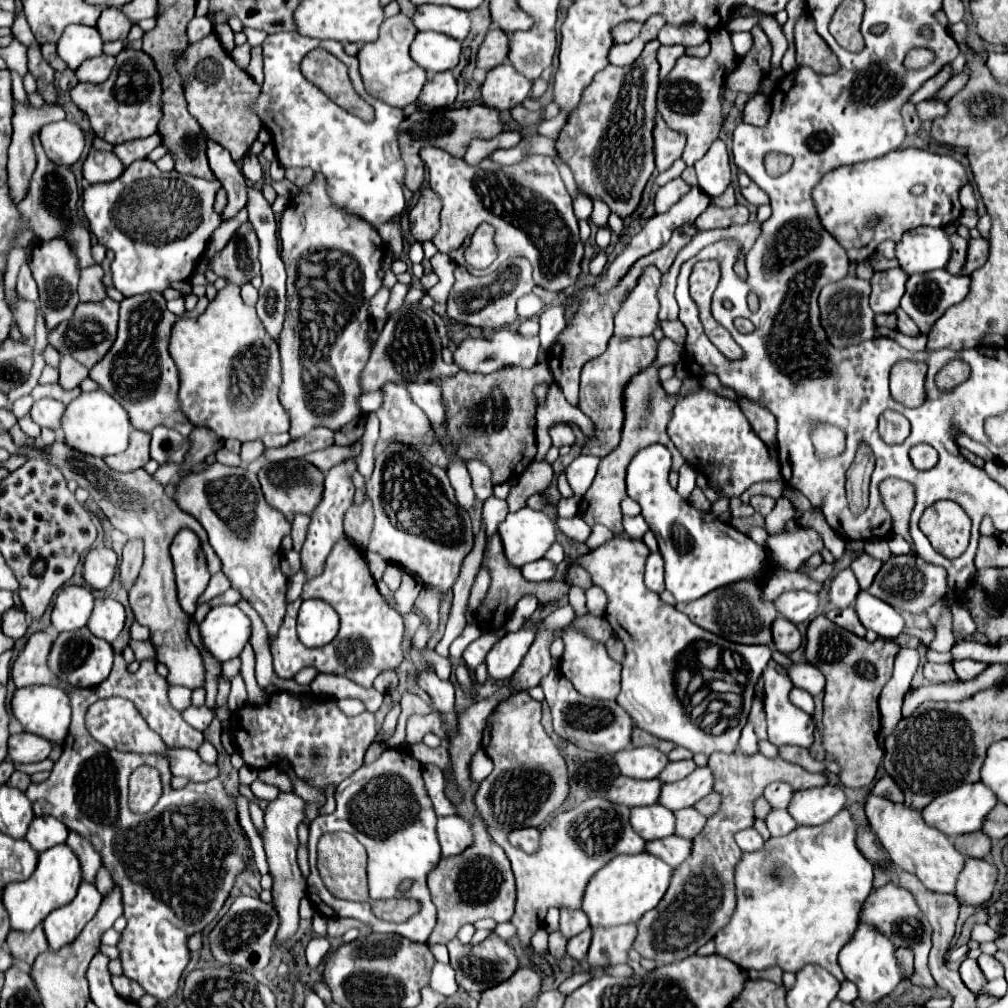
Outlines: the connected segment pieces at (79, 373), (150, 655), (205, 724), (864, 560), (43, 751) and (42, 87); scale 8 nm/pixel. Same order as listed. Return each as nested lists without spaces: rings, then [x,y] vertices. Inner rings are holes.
[[[63,356],[61,364],[59,364],[59,374],[61,374],[61,378],[59,378],[61,388],[73,390],[79,386],[81,380],[85,380],[89,376],[89,370],[83,364],[79,364],[77,360],[73,360],[71,356]]]
[[[131,640],[129,646],[133,648],[135,658],[137,658],[139,662],[143,662],[143,660],[157,660],[157,650],[155,650],[155,646],[153,646],[151,642],[137,642],[137,640]]]
[[[203,704],[203,706],[189,706],[185,712],[183,712],[183,718],[197,730],[205,732],[213,720],[213,712]]]
[[[861,554],[857,560],[853,560],[851,570],[855,572],[861,590],[867,590],[871,586],[873,578],[879,572],[881,566],[883,566],[883,562],[877,560],[877,558],[873,558],[873,556],[869,556],[869,554]]]
[[[21,732],[9,738],[9,758],[13,762],[41,762],[53,750],[53,742],[43,736]]]
[[[31,44],[27,48],[27,58],[29,58],[29,72],[37,78],[37,90],[41,92],[45,102],[55,104],[57,96],[55,96],[55,86],[53,86],[53,68],[43,60],[41,46]]]

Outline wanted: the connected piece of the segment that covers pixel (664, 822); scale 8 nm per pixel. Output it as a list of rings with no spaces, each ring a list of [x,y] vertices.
[[[661,804],[631,808],[631,824],[647,842],[675,834],[675,814]]]

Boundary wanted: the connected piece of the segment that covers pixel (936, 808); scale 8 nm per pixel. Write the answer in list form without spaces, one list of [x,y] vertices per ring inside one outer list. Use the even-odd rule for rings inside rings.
[[[975,782],[975,784],[963,784],[951,792],[945,792],[941,796],[937,796],[937,800],[933,800],[925,810],[923,810],[923,820],[927,824],[931,824],[933,828],[939,828],[941,832],[945,832],[949,838],[957,838],[961,834],[969,834],[969,832],[977,832],[983,828],[985,818],[989,816],[989,812],[995,808],[997,804],[997,796],[995,792],[985,786],[983,782]]]

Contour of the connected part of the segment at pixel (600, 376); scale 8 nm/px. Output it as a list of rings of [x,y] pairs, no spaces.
[[[645,336],[641,340],[613,340],[609,348],[599,358],[587,362],[581,372],[581,392],[579,392],[579,410],[589,416],[597,426],[597,438],[587,440],[583,454],[607,456],[617,444],[621,436],[621,428],[625,422],[625,388],[635,374],[649,368],[657,358],[657,340],[653,336]]]

